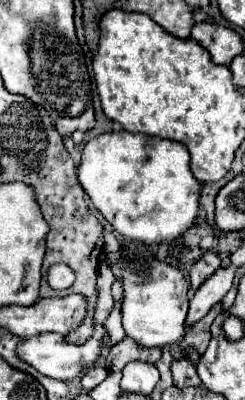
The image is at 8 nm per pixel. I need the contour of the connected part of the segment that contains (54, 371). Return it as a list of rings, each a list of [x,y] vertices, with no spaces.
[[[97,325],[93,327],[93,335],[81,343],[81,345],[73,345],[73,343],[67,343],[63,335],[57,335],[57,333],[41,333],[41,335],[35,335],[35,337],[29,337],[29,339],[23,339],[19,345],[17,345],[17,357],[21,361],[25,361],[27,365],[35,367],[39,373],[51,377],[51,379],[73,379],[77,377],[85,367],[93,365],[101,353],[101,343],[103,343],[103,337],[105,337],[105,329],[103,325]]]

